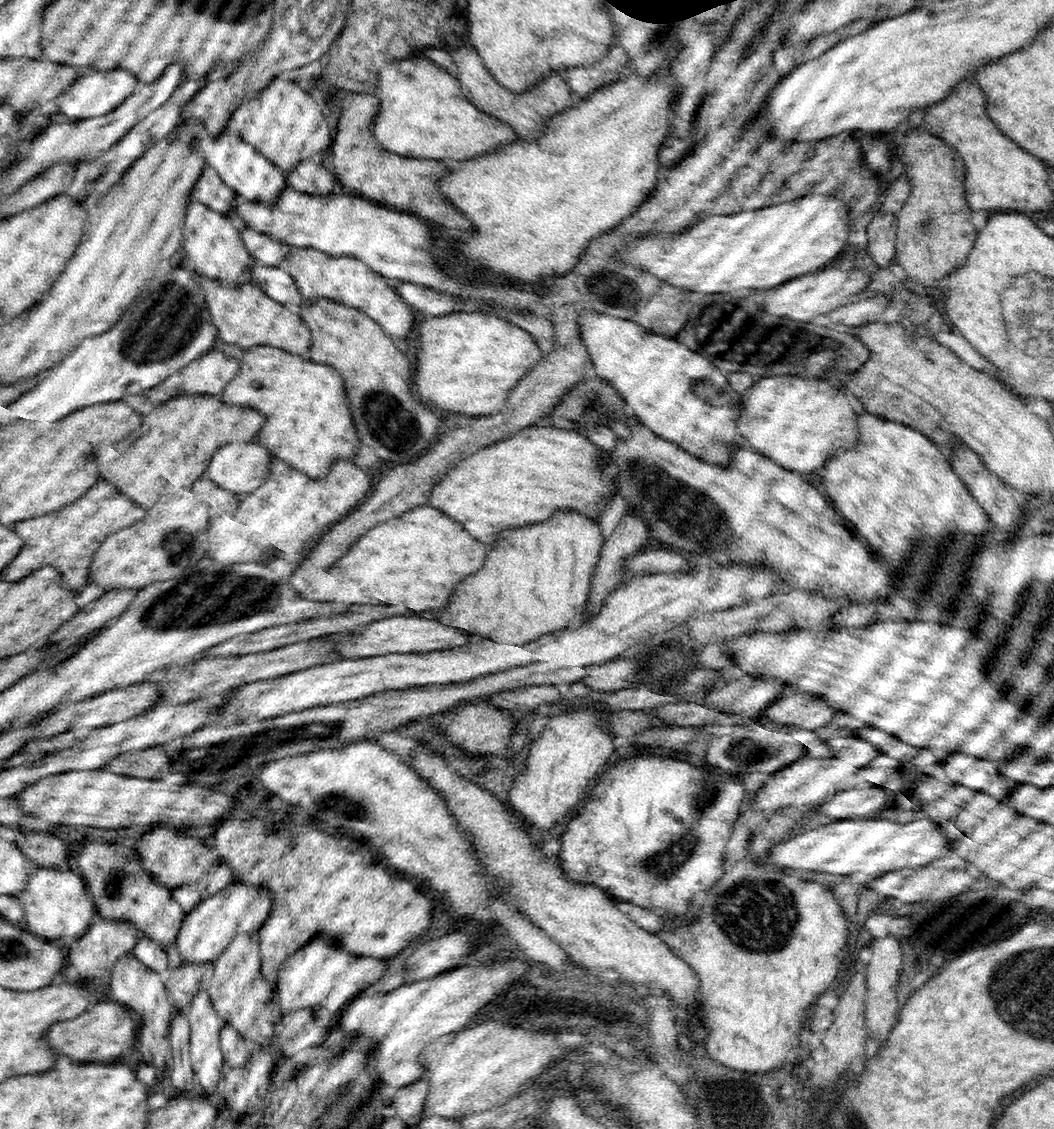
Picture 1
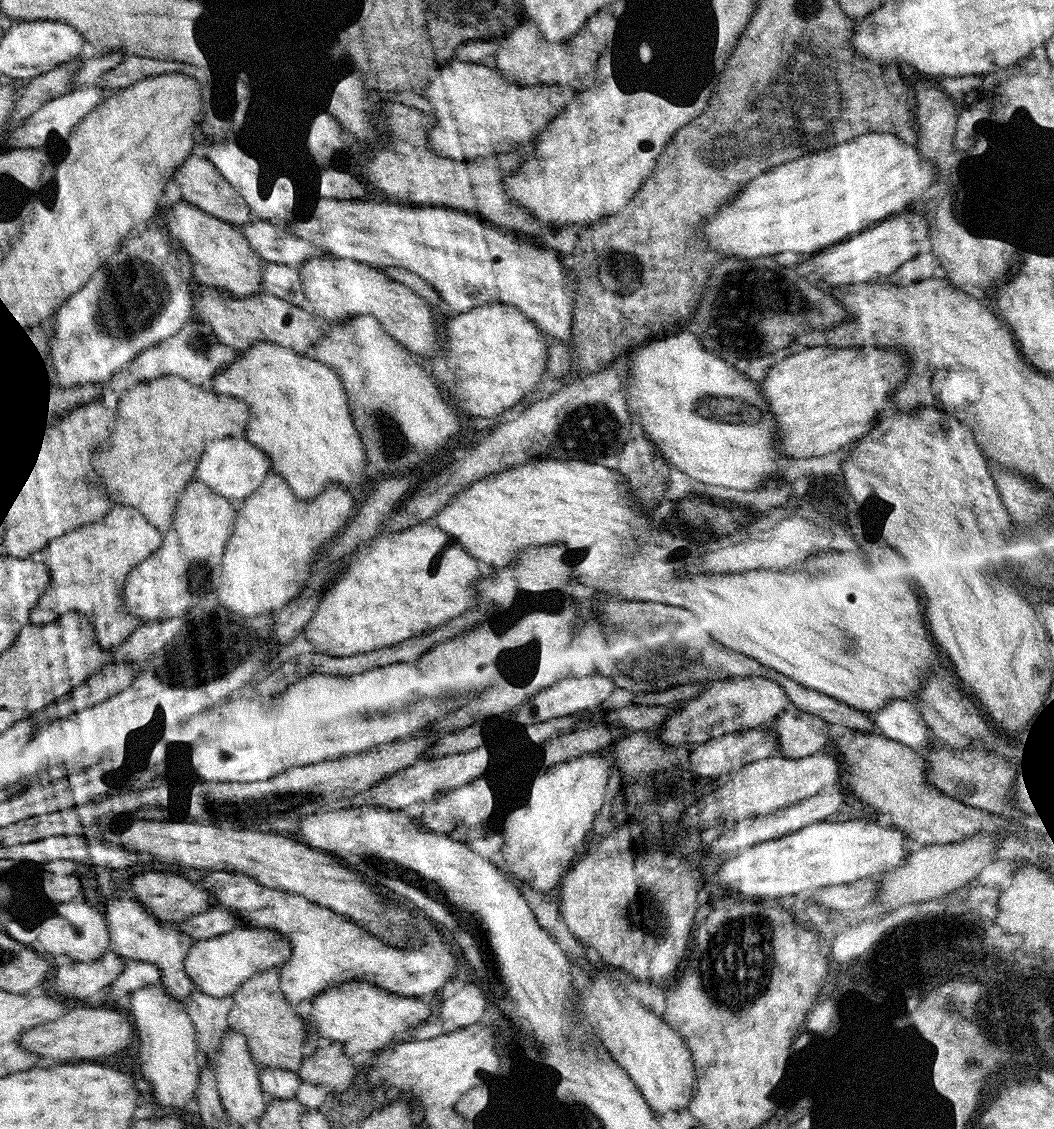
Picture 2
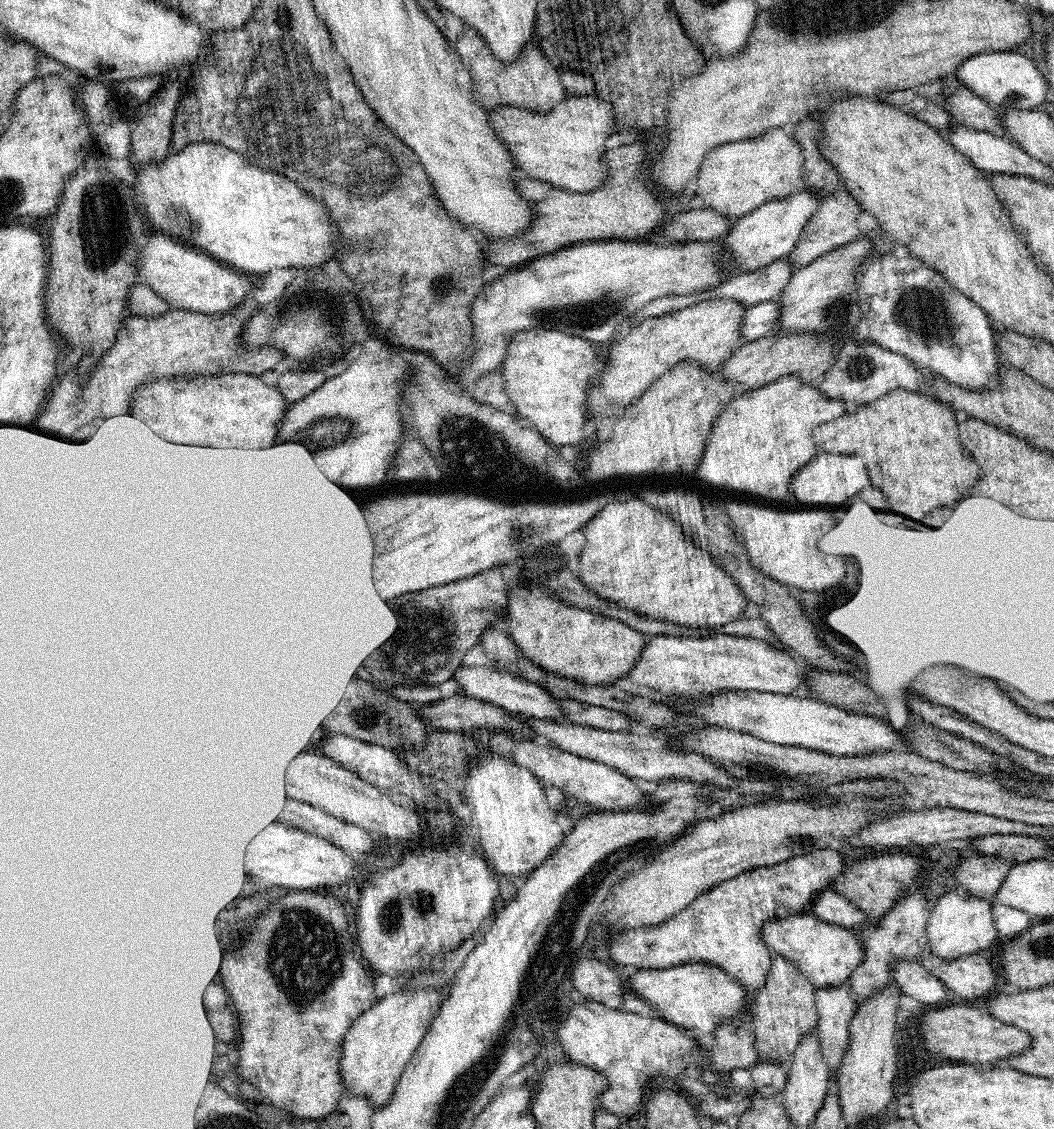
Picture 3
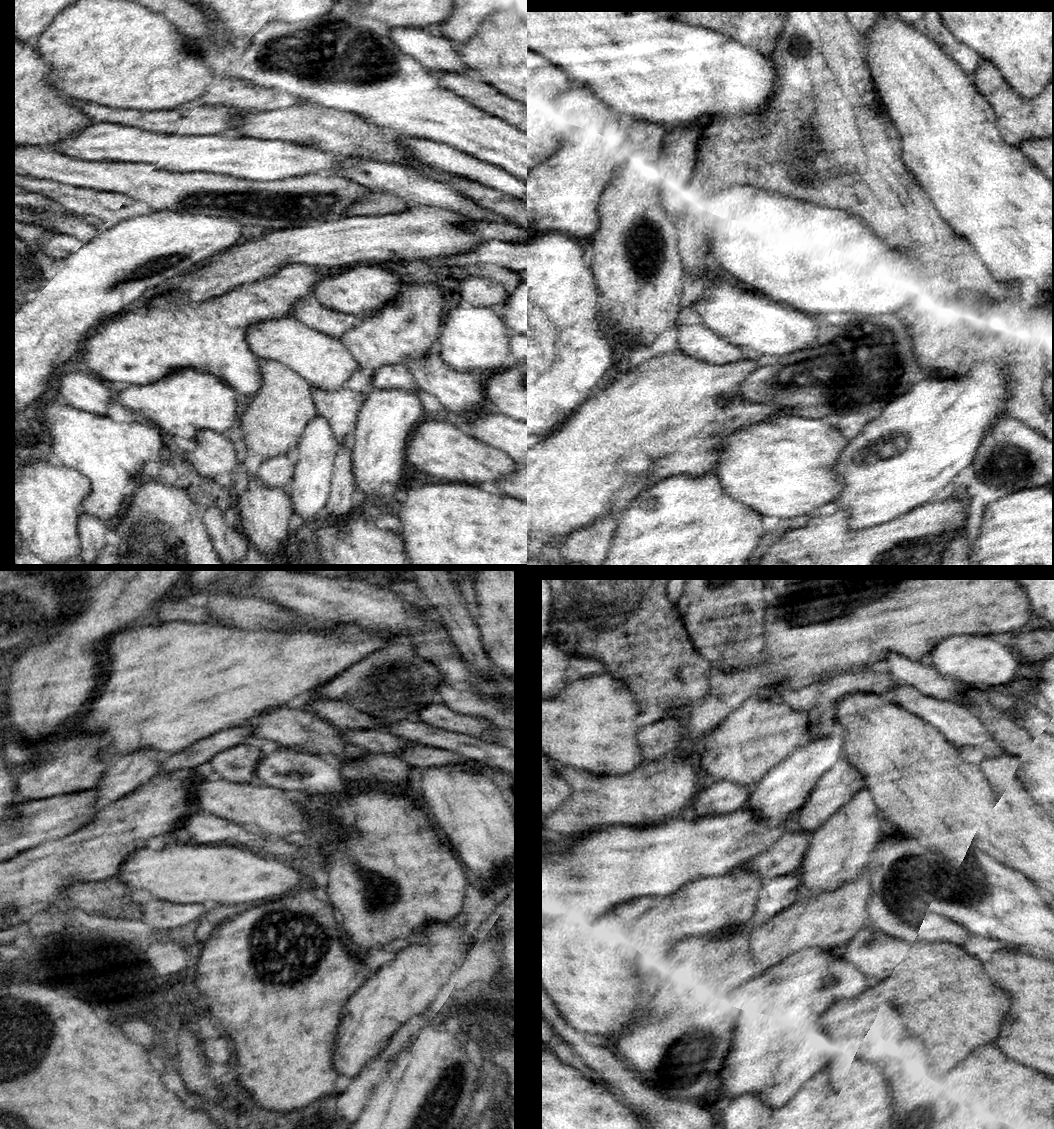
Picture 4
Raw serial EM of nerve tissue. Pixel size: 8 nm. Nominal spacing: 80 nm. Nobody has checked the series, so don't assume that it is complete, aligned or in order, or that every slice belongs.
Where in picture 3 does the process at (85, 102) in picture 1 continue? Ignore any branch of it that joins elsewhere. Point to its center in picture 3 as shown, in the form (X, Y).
(1009, 79)

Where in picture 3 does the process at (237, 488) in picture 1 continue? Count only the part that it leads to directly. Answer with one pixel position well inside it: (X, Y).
(828, 481)

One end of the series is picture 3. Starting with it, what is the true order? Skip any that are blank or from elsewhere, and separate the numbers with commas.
3, 2, 4, 1

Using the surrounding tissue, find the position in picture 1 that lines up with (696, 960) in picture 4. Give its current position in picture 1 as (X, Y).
(360, 337)

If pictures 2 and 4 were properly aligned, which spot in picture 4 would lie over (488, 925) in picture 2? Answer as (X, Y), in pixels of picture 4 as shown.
(58, 325)

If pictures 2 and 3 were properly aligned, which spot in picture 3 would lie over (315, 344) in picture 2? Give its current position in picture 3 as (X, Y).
(743, 379)

